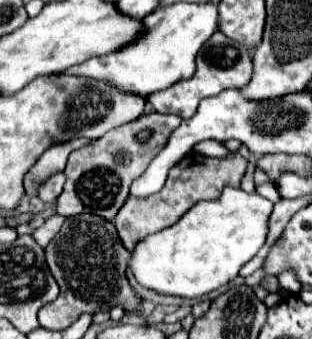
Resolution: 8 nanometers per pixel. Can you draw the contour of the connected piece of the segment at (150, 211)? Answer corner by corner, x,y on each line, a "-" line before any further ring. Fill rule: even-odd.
190,152
170,170
168,180
160,192
146,198
128,196
128,200
124,202
124,206
114,218
120,240
132,252
132,248
136,248
136,244
148,234
154,234
162,228
176,224
184,216
184,212
188,212
198,200
216,200
216,196
220,196
224,186
238,188
240,178
246,172
246,164
248,164
246,158
242,158
238,152
230,152
224,158
208,158
208,156

